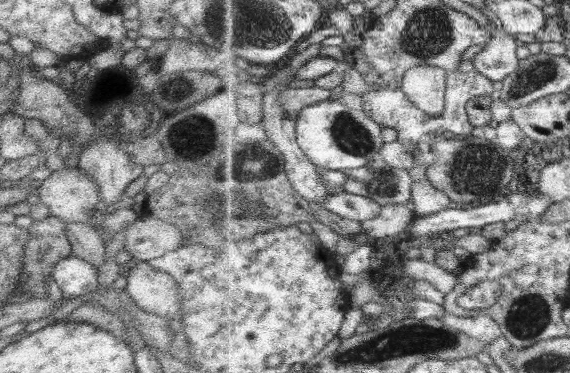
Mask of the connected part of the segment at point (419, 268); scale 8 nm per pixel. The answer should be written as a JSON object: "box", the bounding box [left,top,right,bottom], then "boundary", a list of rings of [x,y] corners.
{"box":[403,257,457,294],"boundary":[[[422,257],[413,261],[406,261],[403,276],[412,276],[417,280],[426,280],[435,288],[447,294],[453,292],[457,286],[457,277],[450,270],[443,268],[436,262],[427,262]]]}

